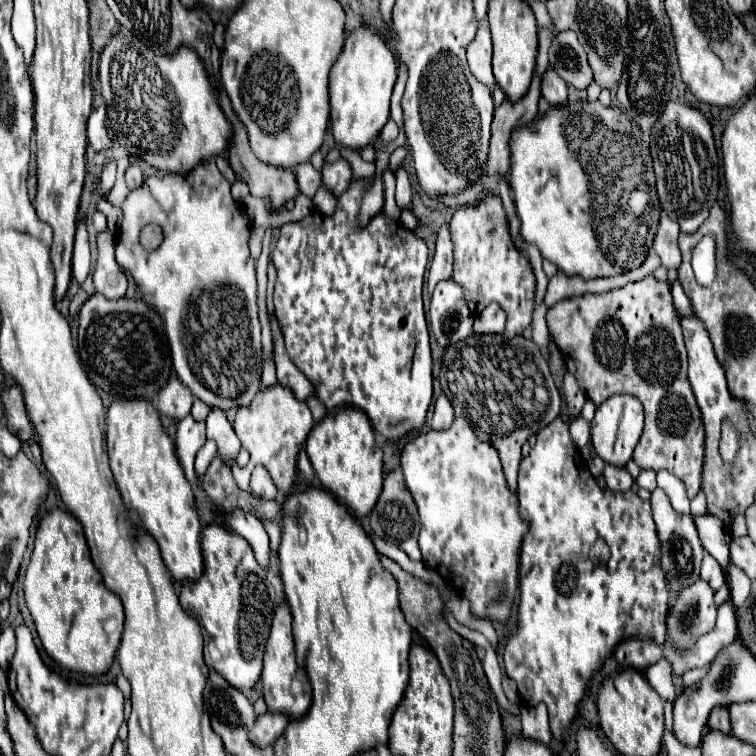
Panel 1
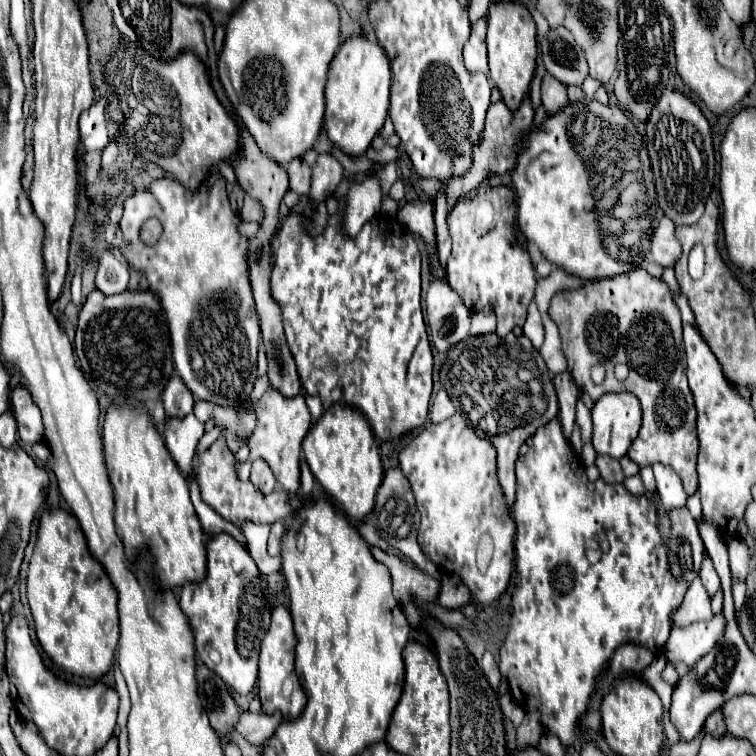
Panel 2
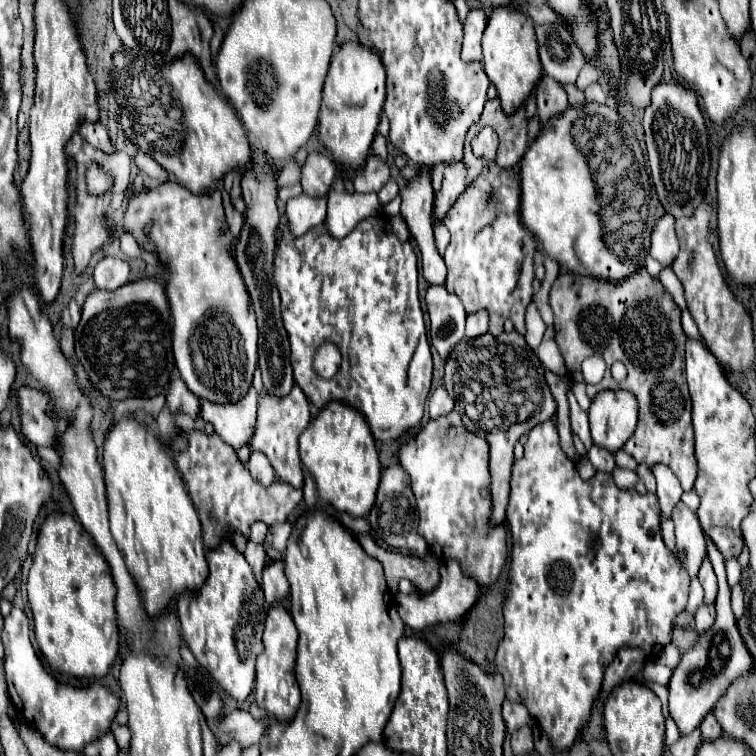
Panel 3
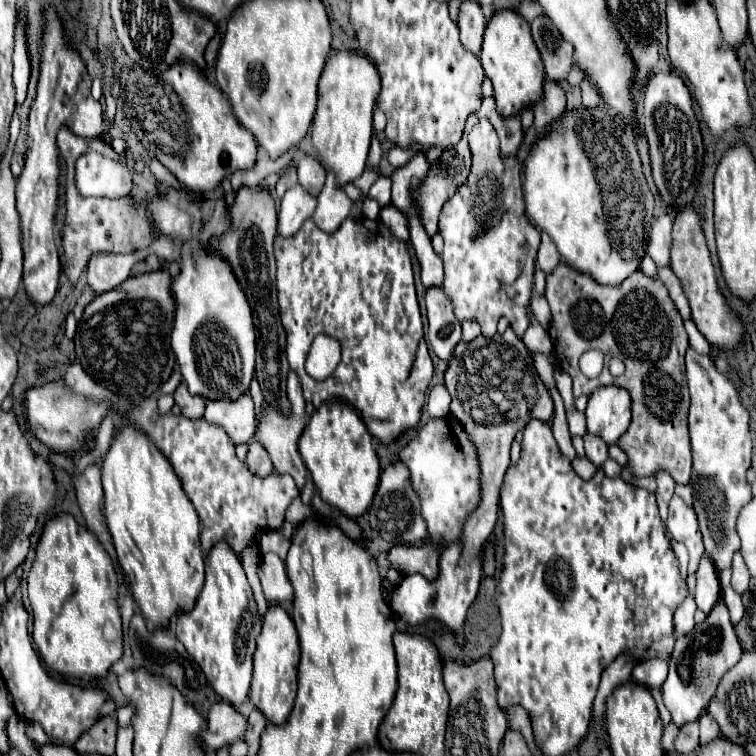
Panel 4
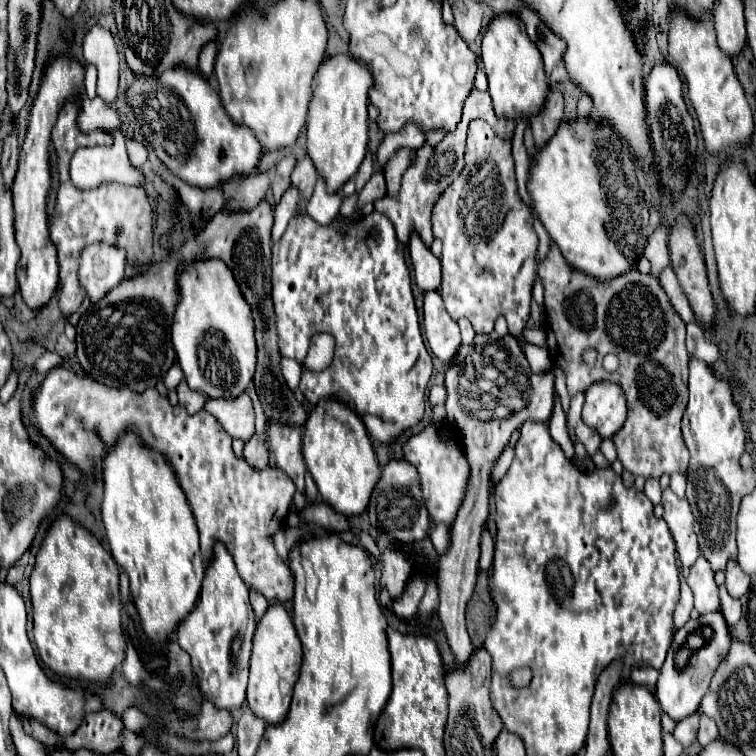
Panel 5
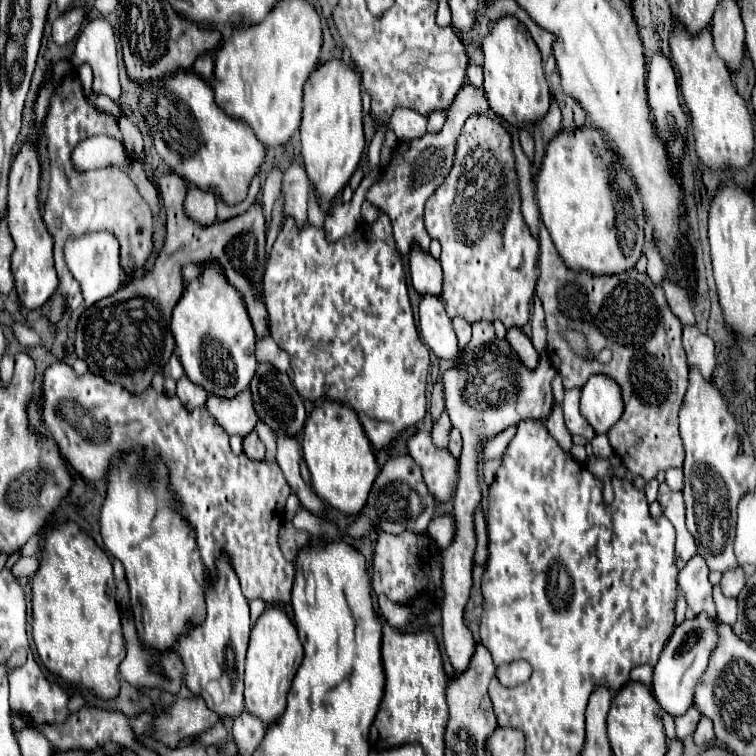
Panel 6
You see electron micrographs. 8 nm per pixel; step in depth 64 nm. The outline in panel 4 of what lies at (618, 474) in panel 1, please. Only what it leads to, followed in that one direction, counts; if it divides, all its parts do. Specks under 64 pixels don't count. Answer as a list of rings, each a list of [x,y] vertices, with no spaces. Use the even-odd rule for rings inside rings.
[[[586,434],[586,436],[584,436],[584,446],[586,446],[586,456],[588,456],[588,460],[590,460],[596,468],[602,468],[602,464],[610,458],[610,456],[608,456],[608,444],[606,444],[604,440],[600,440],[598,436]]]

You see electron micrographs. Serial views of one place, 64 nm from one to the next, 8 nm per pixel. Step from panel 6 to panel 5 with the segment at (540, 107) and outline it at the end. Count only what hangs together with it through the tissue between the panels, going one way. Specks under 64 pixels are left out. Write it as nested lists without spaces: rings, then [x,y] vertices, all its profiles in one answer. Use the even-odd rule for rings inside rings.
[[[510,12],[496,16],[484,38],[482,38],[482,64],[486,66],[488,88],[494,102],[496,116],[504,118],[520,118],[520,116],[534,116],[548,96],[548,82],[542,66],[542,56],[536,44],[530,40],[524,22]]]

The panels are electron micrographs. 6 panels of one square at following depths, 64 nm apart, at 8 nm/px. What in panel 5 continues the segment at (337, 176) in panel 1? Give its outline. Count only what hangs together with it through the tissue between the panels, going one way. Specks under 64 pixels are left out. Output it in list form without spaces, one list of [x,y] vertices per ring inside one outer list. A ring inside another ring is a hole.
[[[308,156],[296,162],[296,168],[292,172],[292,186],[296,186],[304,194],[304,198],[310,198],[314,194],[314,186],[318,178],[320,176],[316,172],[316,166],[312,164],[312,160],[308,160]]]

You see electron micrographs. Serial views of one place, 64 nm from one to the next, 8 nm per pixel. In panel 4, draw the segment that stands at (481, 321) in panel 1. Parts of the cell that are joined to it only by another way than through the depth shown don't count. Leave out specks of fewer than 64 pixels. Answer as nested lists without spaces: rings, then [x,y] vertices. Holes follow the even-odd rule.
[[[466,320],[466,322],[462,322],[462,338],[464,338],[464,342],[470,342],[470,340],[474,340],[476,336],[480,336],[480,324],[476,322],[476,320]]]

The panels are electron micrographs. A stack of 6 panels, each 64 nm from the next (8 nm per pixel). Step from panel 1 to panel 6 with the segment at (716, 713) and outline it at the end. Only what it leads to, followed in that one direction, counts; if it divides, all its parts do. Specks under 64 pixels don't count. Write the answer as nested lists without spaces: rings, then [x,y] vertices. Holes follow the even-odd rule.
[[[702,716],[700,722],[698,722],[698,728],[696,728],[696,732],[694,732],[694,742],[696,742],[698,746],[710,746],[710,744],[714,742],[714,738],[716,738],[716,734],[714,734],[712,722]]]

